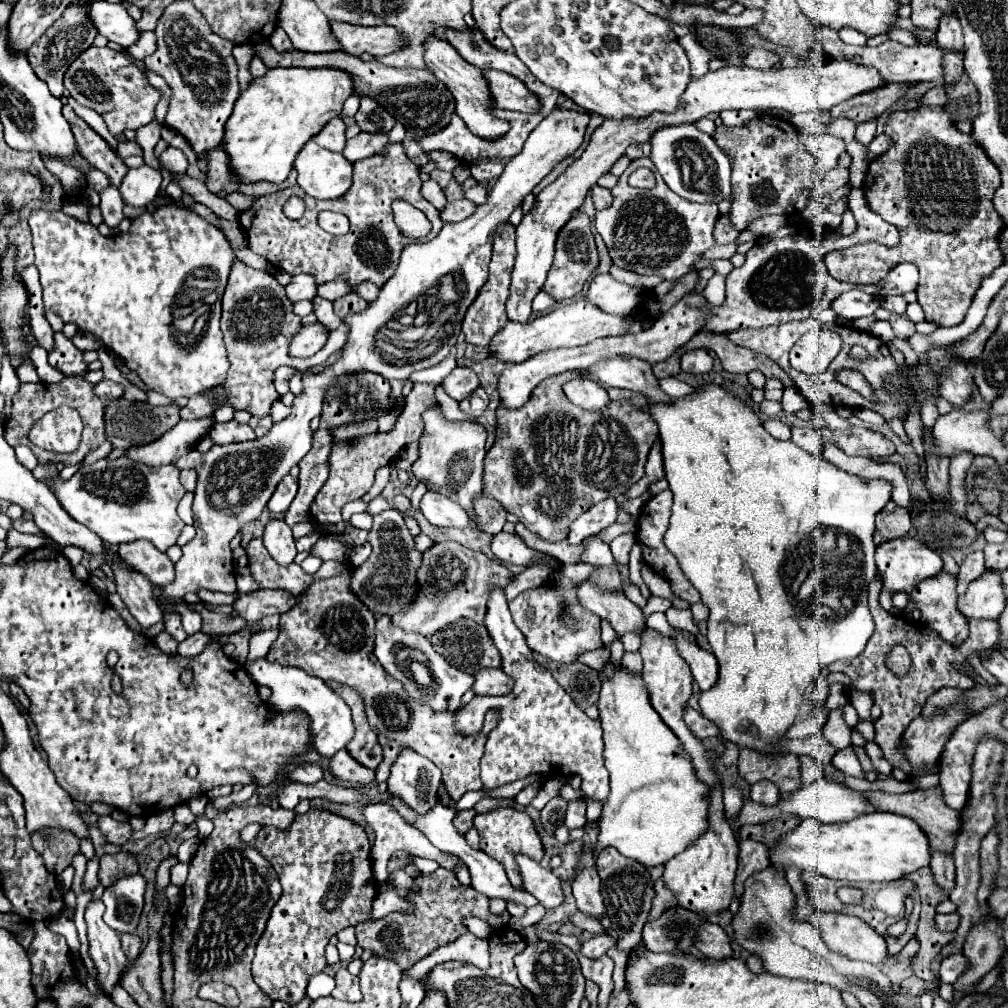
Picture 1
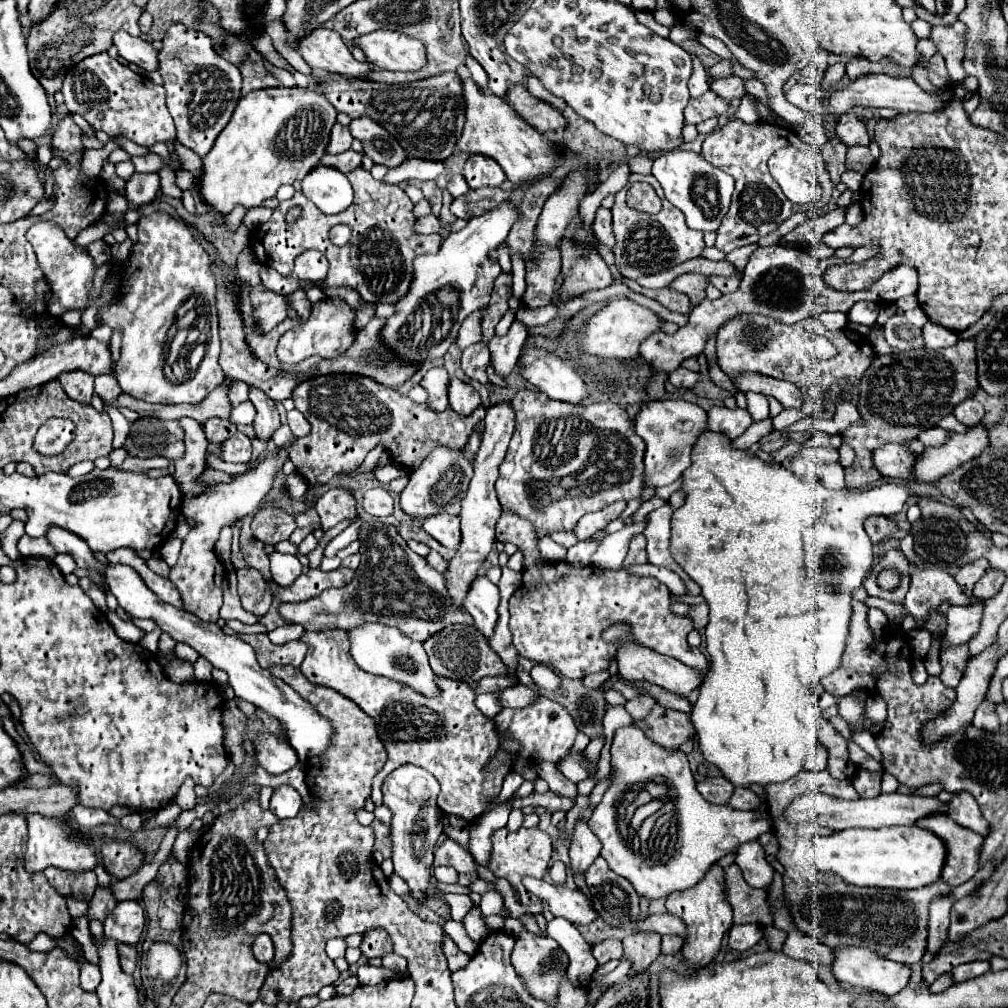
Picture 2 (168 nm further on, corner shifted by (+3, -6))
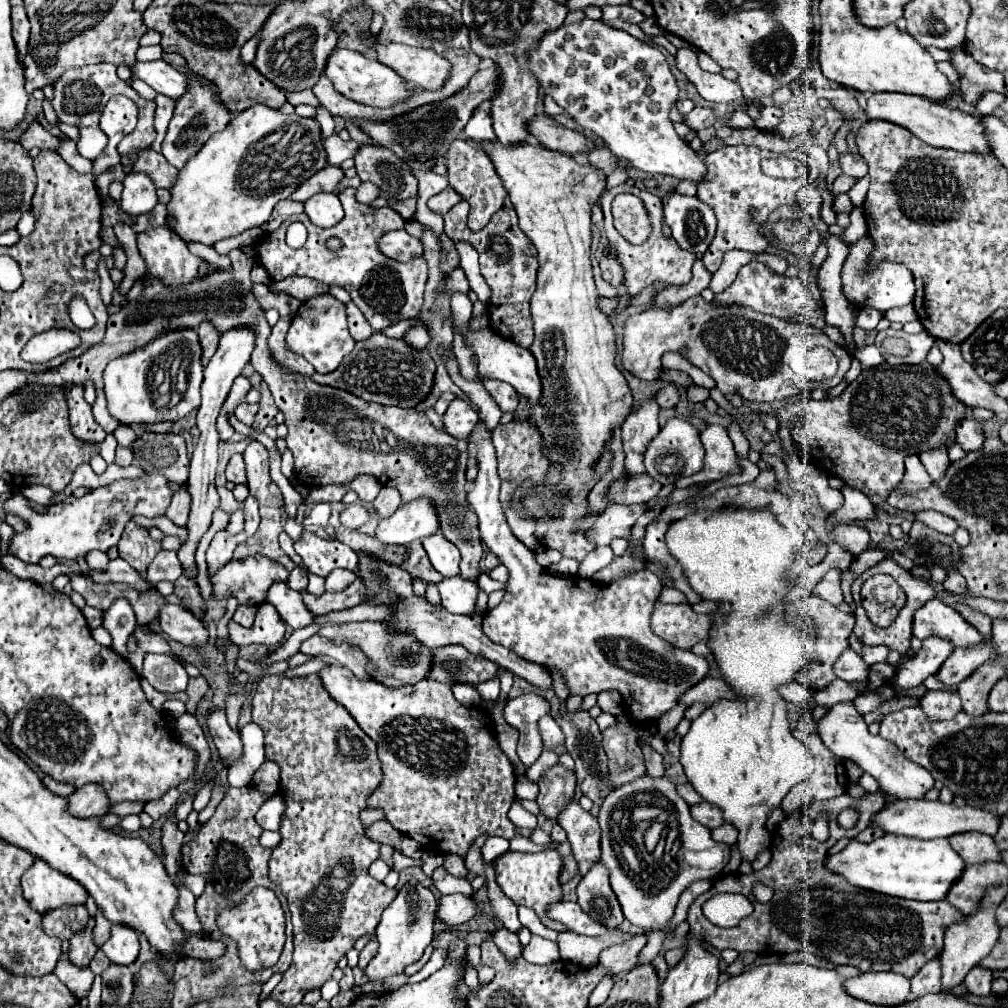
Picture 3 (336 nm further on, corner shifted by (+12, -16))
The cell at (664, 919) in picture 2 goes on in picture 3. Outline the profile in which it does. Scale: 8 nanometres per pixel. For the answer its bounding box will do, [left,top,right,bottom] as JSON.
[558,928,634,968]

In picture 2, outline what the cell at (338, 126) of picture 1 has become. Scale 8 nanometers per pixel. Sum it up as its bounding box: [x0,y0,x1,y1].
[327,124,353,154]

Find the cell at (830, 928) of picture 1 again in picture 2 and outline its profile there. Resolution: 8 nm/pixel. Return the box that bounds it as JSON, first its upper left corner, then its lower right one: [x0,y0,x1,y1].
[831,946,911,996]

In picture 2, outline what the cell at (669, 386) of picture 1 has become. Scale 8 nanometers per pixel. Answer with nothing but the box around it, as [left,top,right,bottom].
[707,406,753,440]

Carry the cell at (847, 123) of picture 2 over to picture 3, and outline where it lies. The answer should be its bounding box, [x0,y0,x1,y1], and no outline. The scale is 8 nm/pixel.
[840,152,868,178]

